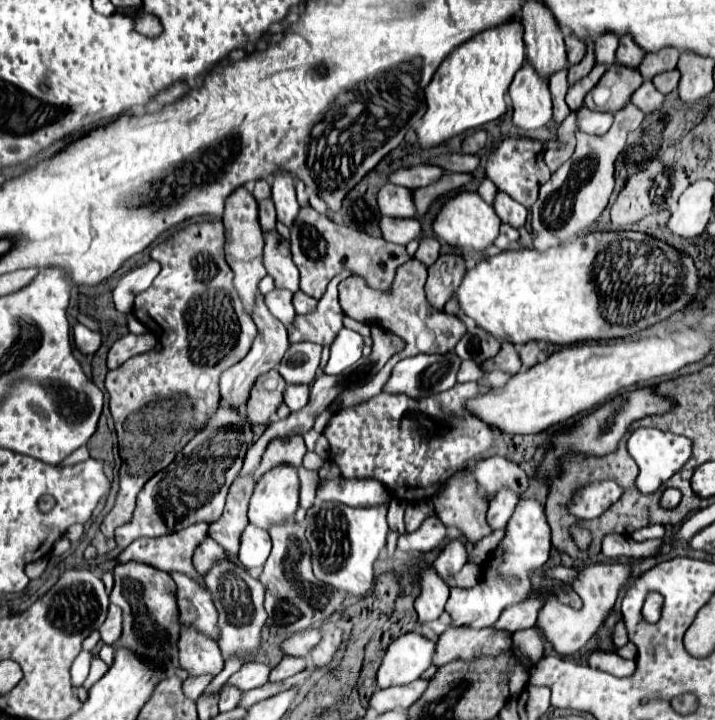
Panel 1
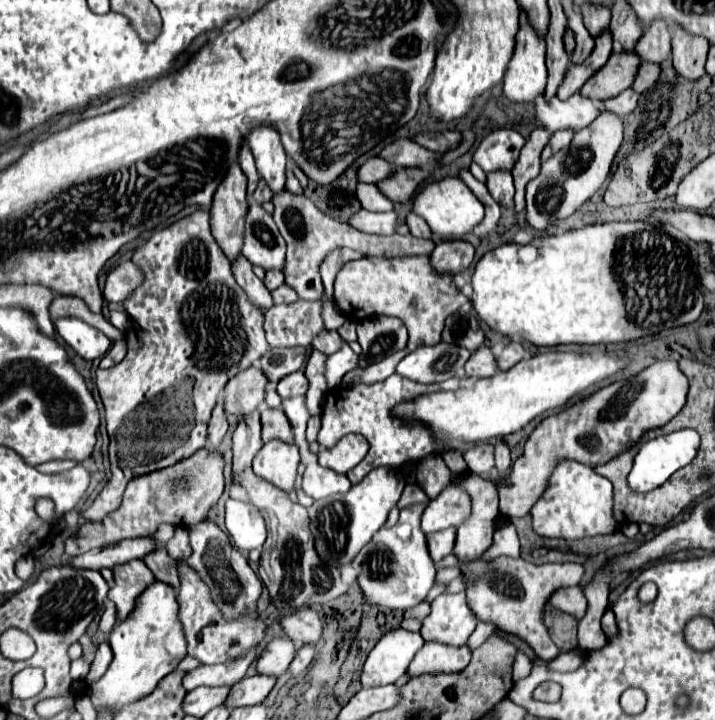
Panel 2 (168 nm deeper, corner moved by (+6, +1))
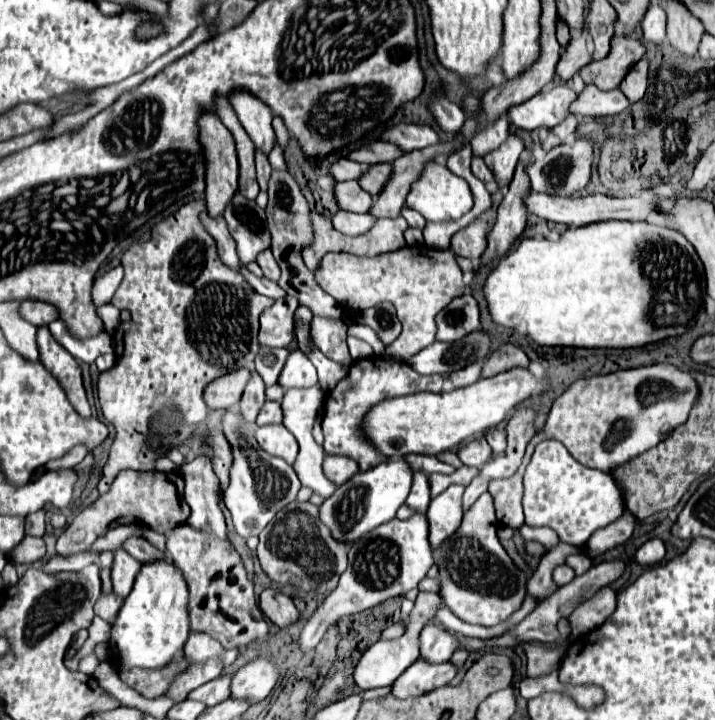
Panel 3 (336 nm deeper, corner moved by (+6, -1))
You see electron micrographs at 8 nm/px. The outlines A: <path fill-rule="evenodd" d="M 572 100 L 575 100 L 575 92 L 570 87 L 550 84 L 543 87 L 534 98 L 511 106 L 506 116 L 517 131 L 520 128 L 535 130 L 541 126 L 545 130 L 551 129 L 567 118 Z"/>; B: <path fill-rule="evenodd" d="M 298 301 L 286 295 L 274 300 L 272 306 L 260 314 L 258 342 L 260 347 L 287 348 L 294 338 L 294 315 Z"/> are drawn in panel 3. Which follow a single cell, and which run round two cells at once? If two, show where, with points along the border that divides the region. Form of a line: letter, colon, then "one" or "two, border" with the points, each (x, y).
A: one
B: one

